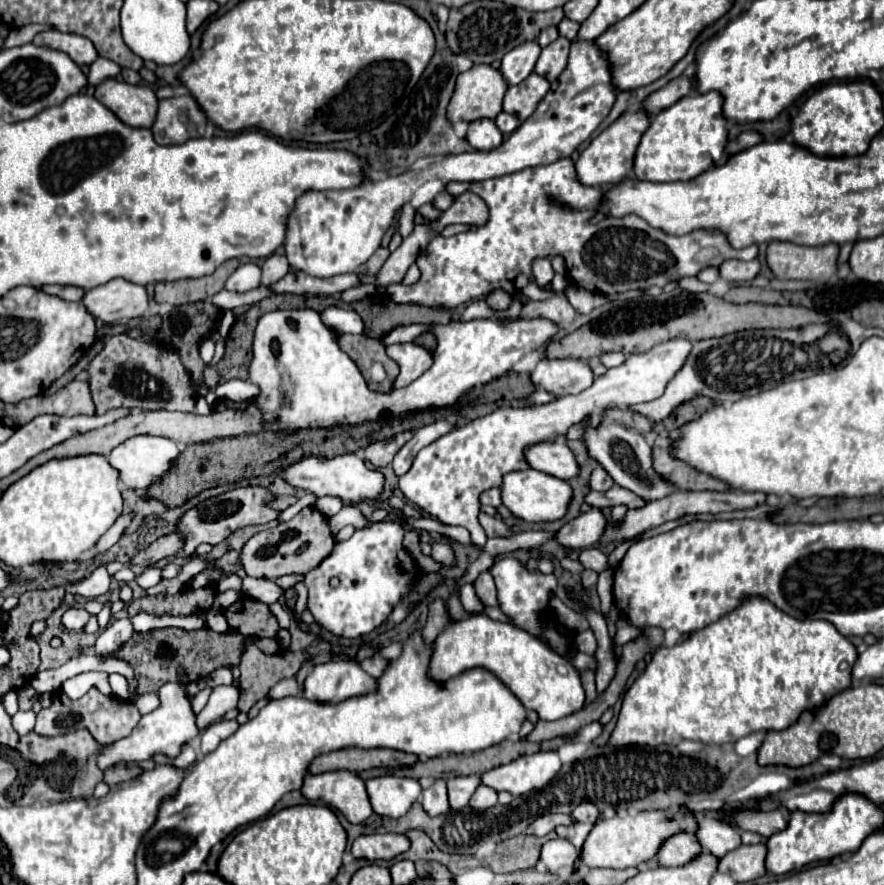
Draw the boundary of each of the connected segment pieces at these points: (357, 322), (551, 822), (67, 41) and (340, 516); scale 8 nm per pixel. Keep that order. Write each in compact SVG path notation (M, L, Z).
M329 306L325 312L321 312L321 320L333 328L339 334L359 334L365 332L365 324L361 320L361 316L355 310L345 310L345 308L337 308L337 306Z
M551 814L551 816L541 816L533 822L533 826L529 826L533 830L535 836L543 836L543 834L549 834L555 826L559 824L573 824L571 818L563 816L563 814Z
M47 30L47 32L39 32L33 38L33 44L61 50L61 52L69 54L71 60L79 66L93 64L99 58L93 42L89 42L89 38L79 36L79 34L65 34L59 30Z
M343 506L333 518L329 518L329 526L331 526L331 534L337 536L337 532L341 528L345 528L347 524L353 524L355 528L363 528L367 524L367 520L363 518L363 514L357 510L357 506Z

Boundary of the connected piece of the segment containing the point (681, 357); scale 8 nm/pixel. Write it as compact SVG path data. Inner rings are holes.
M685 338L657 344L649 352L631 354L625 364L609 368L605 376L595 378L595 382L577 396L563 396L549 404L531 404L527 400L525 406L517 408L501 406L487 416L453 428L449 434L437 438L415 456L411 470L399 478L399 488L411 502L425 510L425 514L439 518L445 524L465 526L471 532L471 542L483 547L487 536L478 521L479 496L493 486L501 486L501 478L507 472L531 468L525 466L525 446L565 438L573 424L579 424L587 414L607 406L625 408L659 398L669 380L685 364L691 348L693 344Z

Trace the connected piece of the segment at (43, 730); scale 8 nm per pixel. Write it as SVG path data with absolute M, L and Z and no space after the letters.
M91 688L79 700L69 700L63 692L59 692L59 694L55 692L51 706L43 708L37 714L35 732L39 736L61 736L61 734L71 734L73 730L87 728L99 744L109 744L119 738L125 738L137 726L139 720L141 720L141 714L131 702L117 700L117 696L105 696L97 688Z

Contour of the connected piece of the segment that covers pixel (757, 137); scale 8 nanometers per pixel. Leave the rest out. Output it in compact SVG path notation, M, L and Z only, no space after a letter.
M747 130L747 132L739 134L739 138L737 138L735 142L731 142L727 150L729 150L729 154L735 154L735 152L739 152L739 150L745 150L745 148L749 148L749 146L759 144L761 140L763 140L763 136L761 136L759 132L755 132L755 130Z

